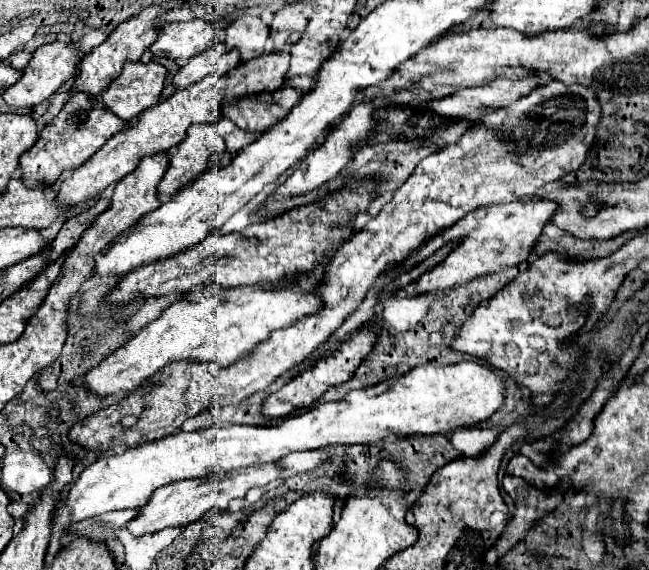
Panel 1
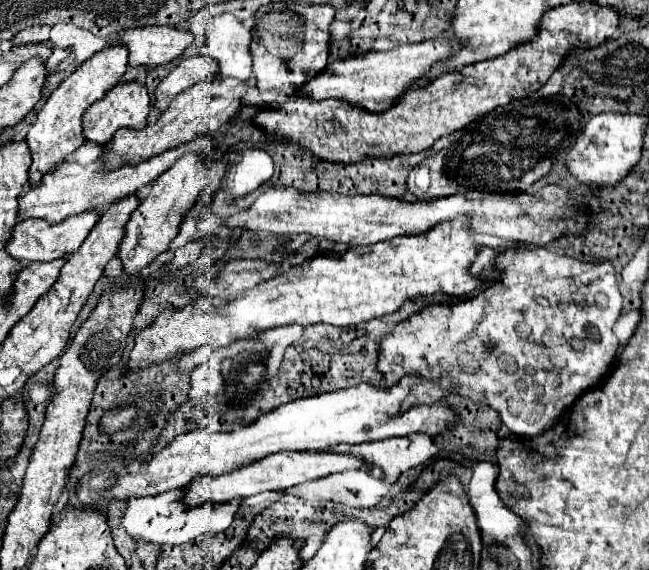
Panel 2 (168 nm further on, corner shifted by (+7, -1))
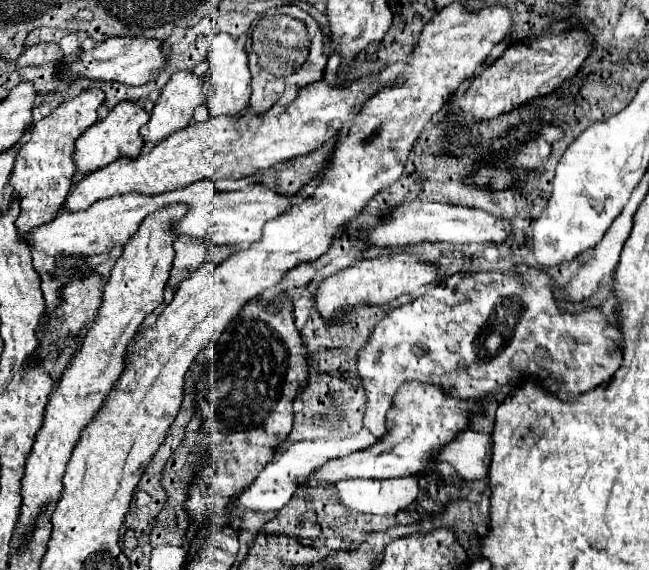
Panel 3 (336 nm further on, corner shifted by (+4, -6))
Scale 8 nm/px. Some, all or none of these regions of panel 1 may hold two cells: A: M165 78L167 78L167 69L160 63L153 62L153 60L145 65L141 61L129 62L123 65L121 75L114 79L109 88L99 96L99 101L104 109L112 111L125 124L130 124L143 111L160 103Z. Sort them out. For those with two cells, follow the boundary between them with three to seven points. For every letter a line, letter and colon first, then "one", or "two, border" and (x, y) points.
A: one

